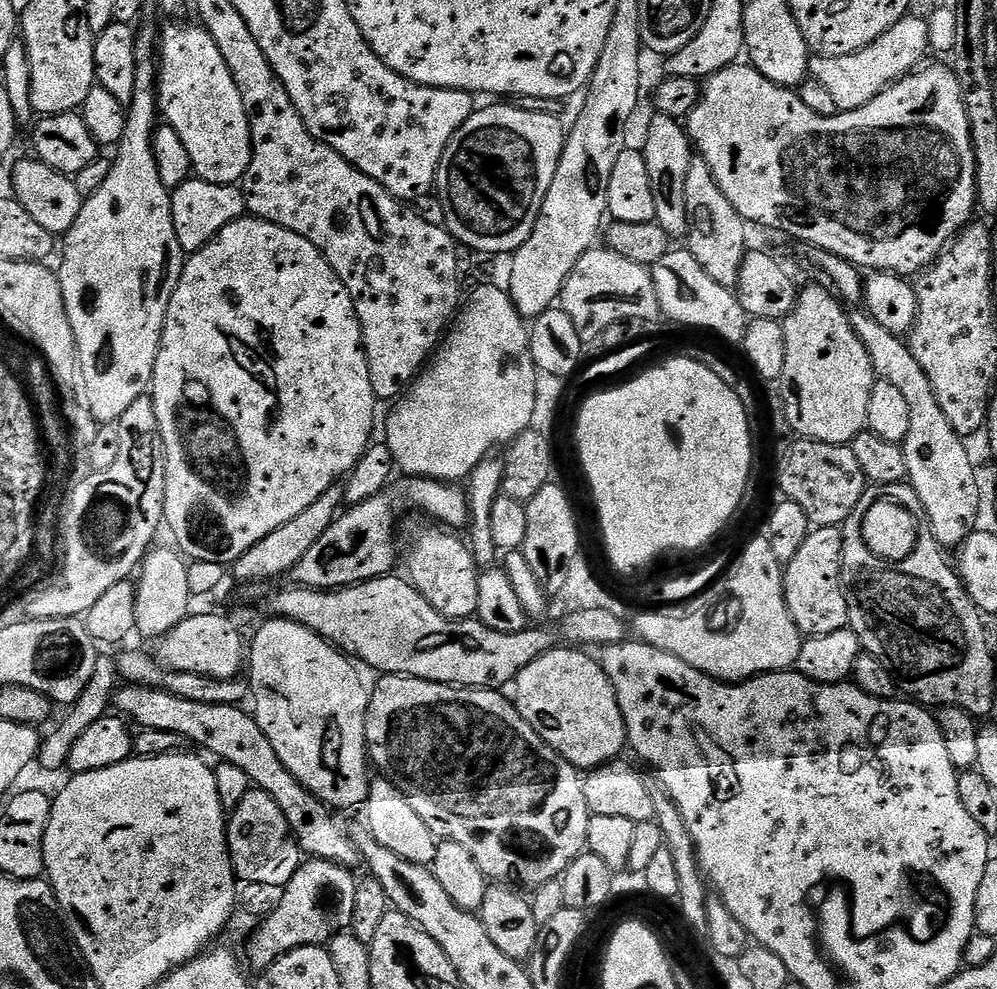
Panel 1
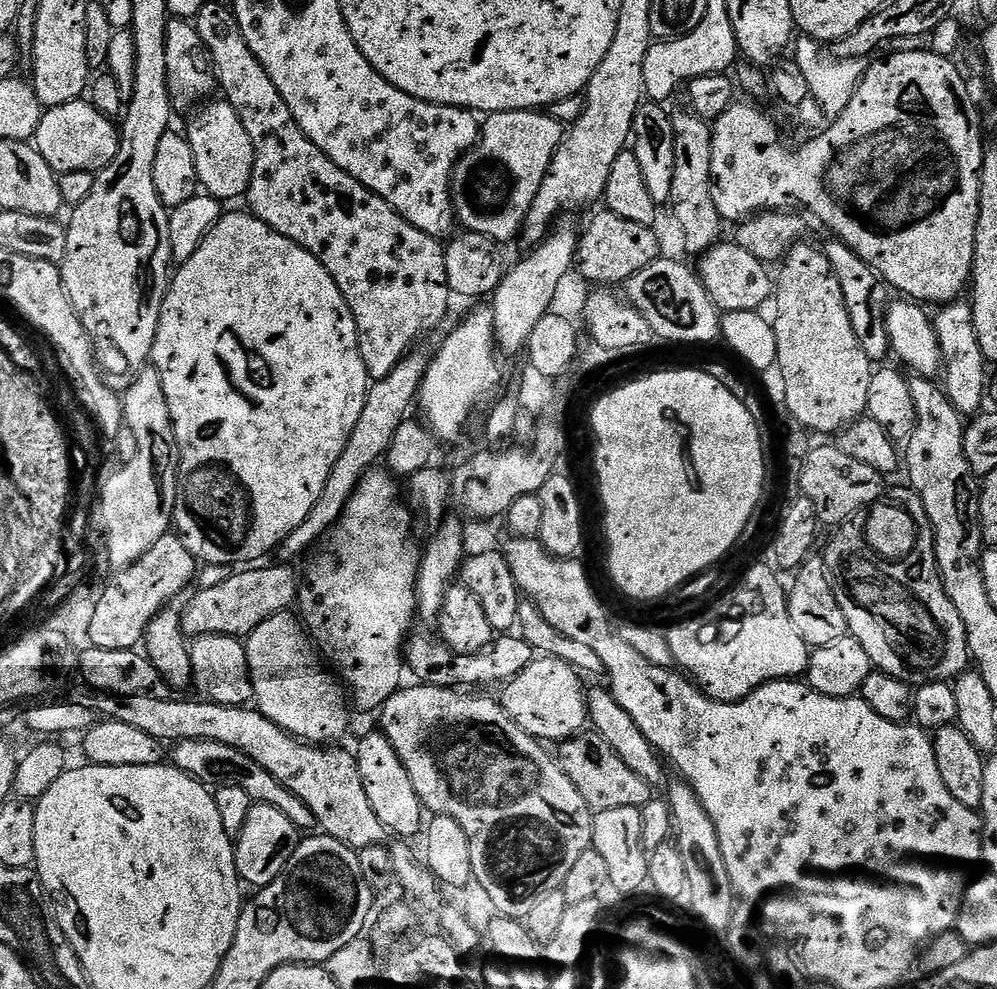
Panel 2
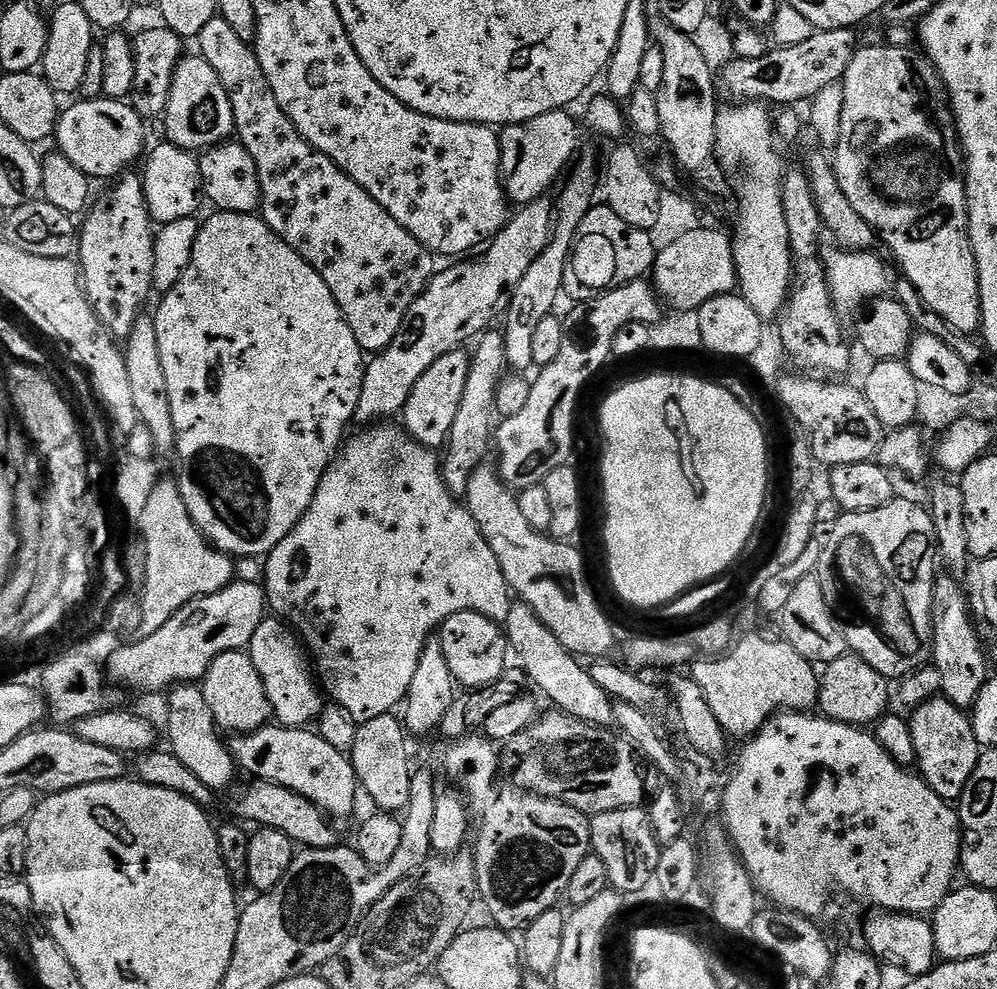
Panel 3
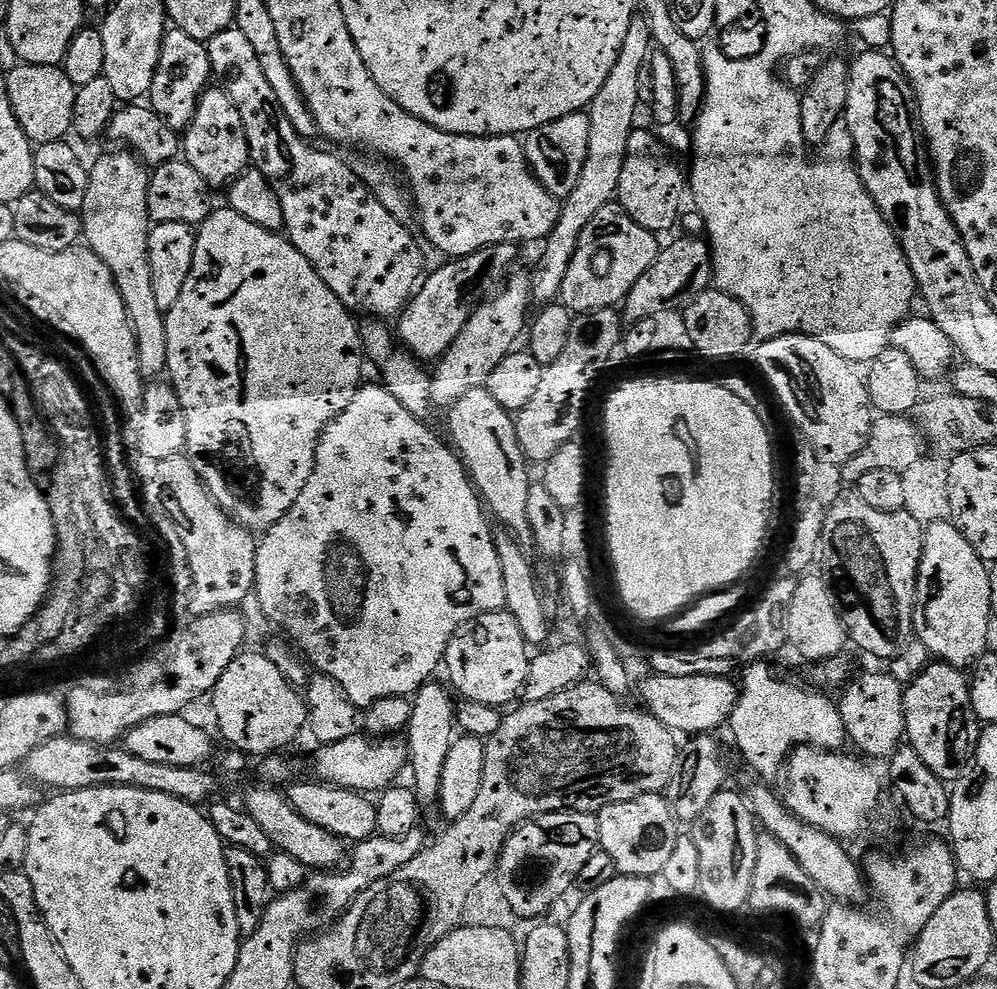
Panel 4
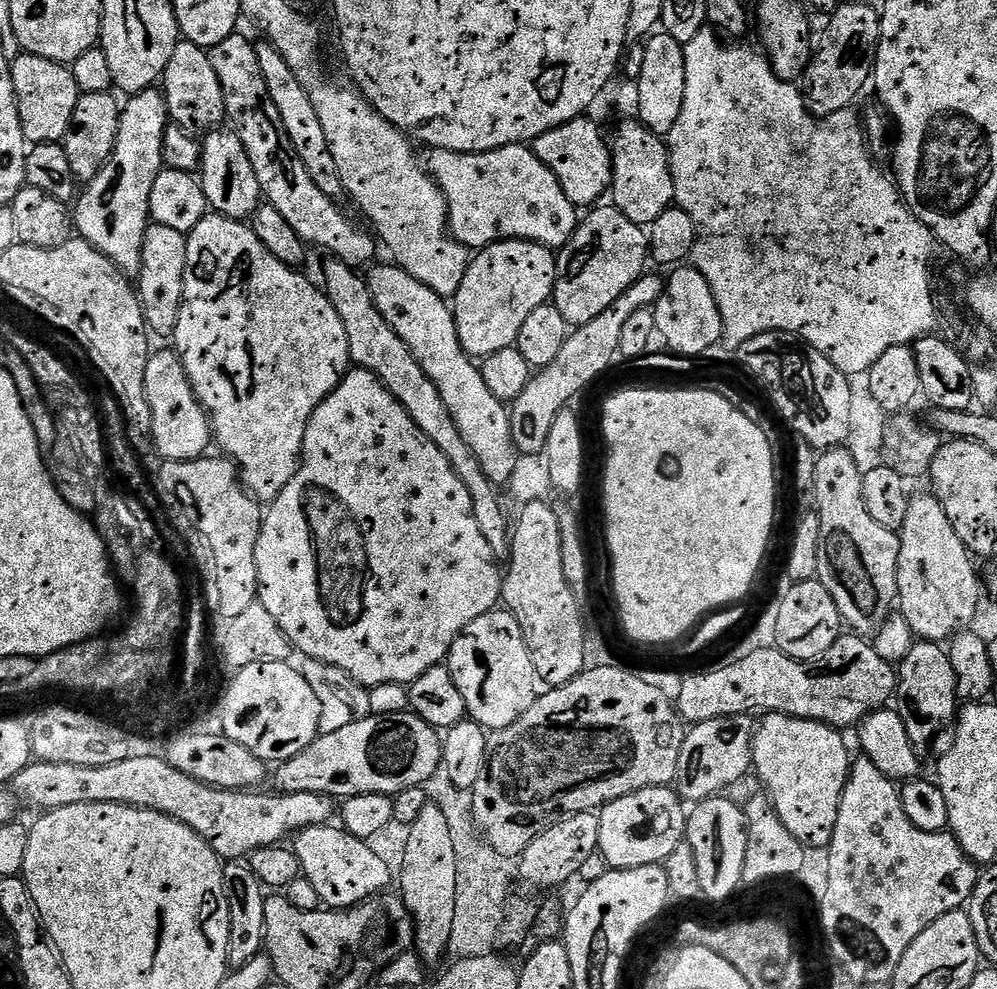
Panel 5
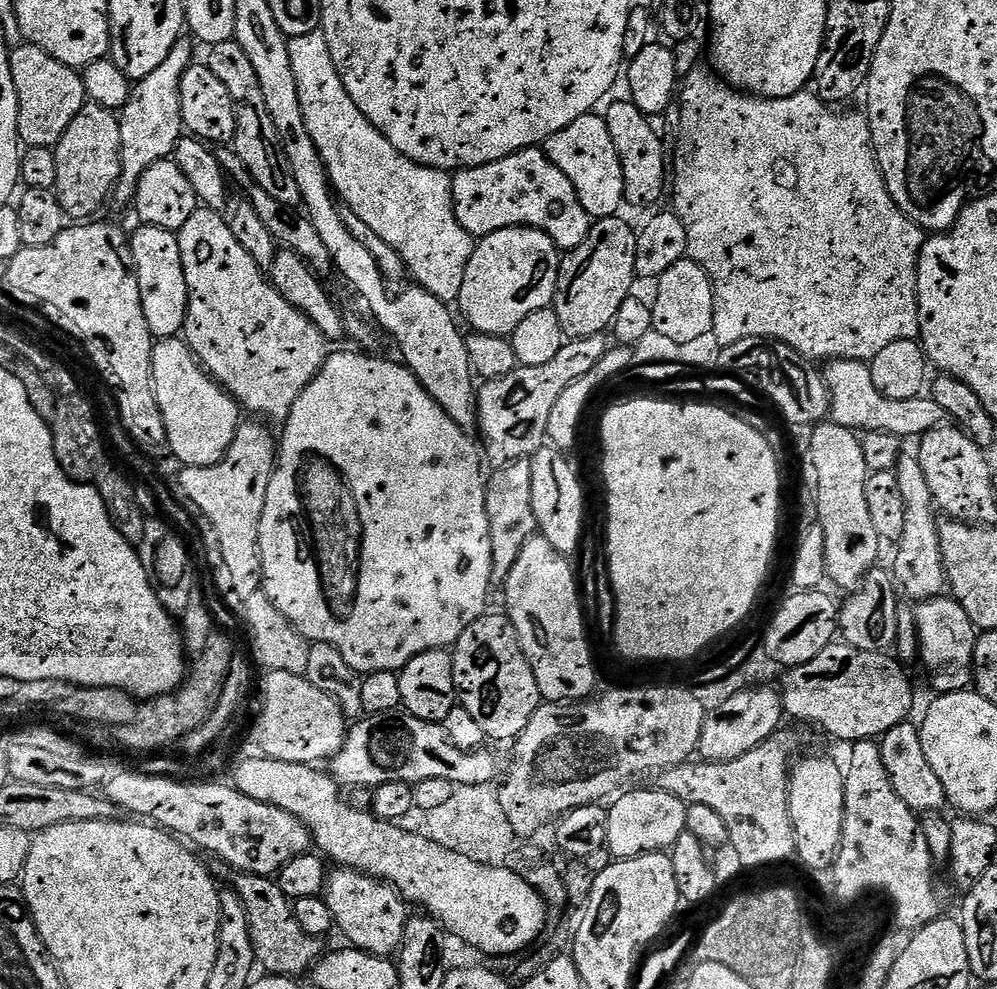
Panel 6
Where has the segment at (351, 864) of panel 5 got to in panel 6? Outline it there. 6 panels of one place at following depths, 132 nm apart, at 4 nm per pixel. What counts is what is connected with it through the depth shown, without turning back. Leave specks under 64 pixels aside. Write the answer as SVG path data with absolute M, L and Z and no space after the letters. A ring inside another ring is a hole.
M340 866L335 871L328 878L326 899L332 923L344 931L344 936L348 939L345 941L353 948L361 948L375 956L391 957L399 953L410 919L410 908L404 897L391 884L367 876L365 872L357 872L355 868Z

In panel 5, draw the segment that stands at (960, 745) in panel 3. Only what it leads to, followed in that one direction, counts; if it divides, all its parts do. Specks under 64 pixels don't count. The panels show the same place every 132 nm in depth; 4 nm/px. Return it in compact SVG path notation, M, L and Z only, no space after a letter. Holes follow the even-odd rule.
M917 639L910 654L898 666L895 703L902 722L906 722L906 734L921 758L927 757L932 743L943 732L953 731L958 715L958 677L949 649L935 640Z

